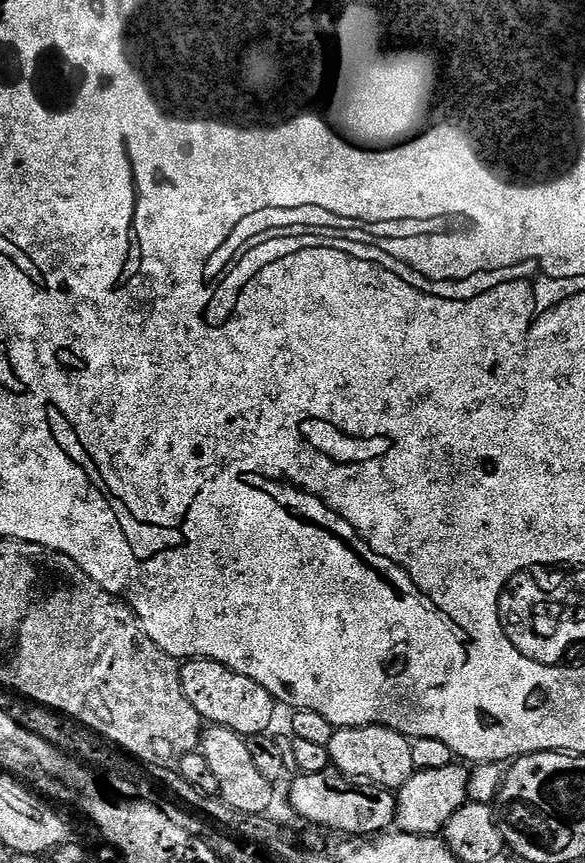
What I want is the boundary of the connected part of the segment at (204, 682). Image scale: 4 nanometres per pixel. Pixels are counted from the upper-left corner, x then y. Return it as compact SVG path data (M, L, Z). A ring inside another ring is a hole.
M186 660L180 664L180 681L182 694L186 694L186 702L198 710L201 721L218 728L229 728L245 738L263 736L269 731L272 719L276 716L278 702L266 690L266 686L258 686L254 678L246 678L246 674L238 674L222 662L213 660Z

